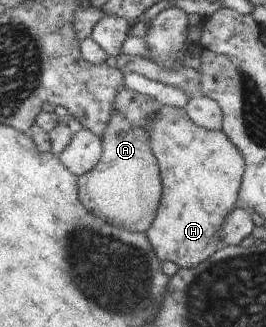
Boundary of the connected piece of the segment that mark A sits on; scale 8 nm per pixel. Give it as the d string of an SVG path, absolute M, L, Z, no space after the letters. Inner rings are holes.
M122 89L116 97L110 125L102 137L102 159L90 173L79 177L80 197L86 209L131 232L145 234L152 227L163 197L161 165L150 147L148 135L154 117L160 113L160 105L146 94Z

